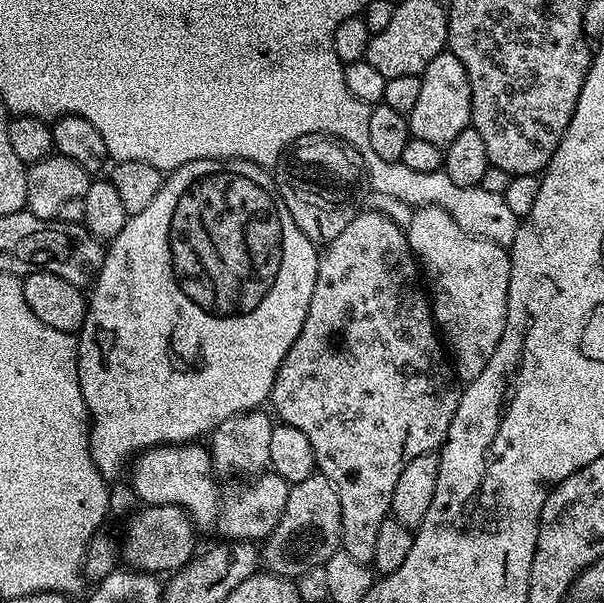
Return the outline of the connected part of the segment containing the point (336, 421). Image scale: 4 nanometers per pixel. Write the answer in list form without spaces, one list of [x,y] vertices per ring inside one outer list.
[[[363,210],[359,215],[355,216],[345,230],[333,238],[330,246],[322,249],[319,257],[319,269],[317,270],[317,282],[313,286],[313,298],[309,302],[309,314],[305,314],[305,326],[301,326],[301,334],[297,334],[297,342],[293,342],[293,346],[289,346],[289,354],[285,354],[285,362],[281,362],[281,366],[277,370],[277,378],[271,387],[271,394],[269,397],[270,407],[275,407],[275,412],[280,417],[278,418],[282,423],[288,424],[301,430],[302,434],[309,440],[309,445],[312,447],[313,454],[315,455],[315,467],[324,476],[335,484],[337,494],[340,495],[341,502],[341,518],[343,519],[343,541],[342,549],[346,551],[354,562],[364,565],[370,565],[371,559],[375,556],[375,551],[379,548],[379,531],[383,528],[383,519],[388,519],[391,511],[391,499],[393,498],[393,486],[397,486],[397,478],[401,474],[401,470],[405,470],[405,466],[409,466],[409,462],[413,462],[413,458],[417,458],[426,452],[435,452],[436,449],[442,445],[444,438],[447,437],[449,426],[453,422],[453,414],[459,405],[459,393],[461,391],[461,381],[455,374],[454,367],[449,359],[448,353],[445,351],[444,341],[441,339],[440,333],[435,327],[435,317],[431,315],[431,302],[428,293],[425,291],[424,285],[421,283],[421,268],[415,259],[415,254],[412,252],[409,242],[407,241],[406,231],[402,227],[399,228],[386,216],[383,212],[368,212]]]

